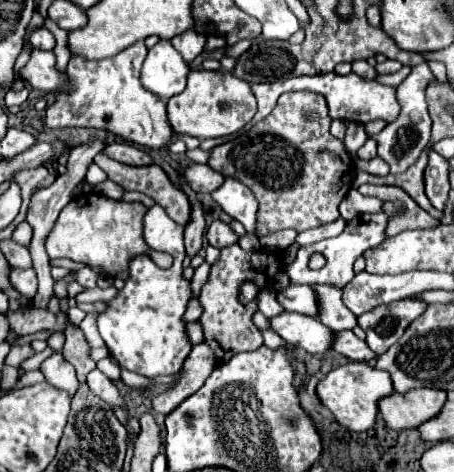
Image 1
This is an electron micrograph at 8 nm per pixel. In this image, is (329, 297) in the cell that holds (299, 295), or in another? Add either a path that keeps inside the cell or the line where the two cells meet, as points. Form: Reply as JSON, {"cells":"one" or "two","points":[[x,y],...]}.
{"cells":"two","points":[[312,285],[312,287],[315,289],[315,292],[317,293],[317,296],[319,297],[320,310],[318,318]]}

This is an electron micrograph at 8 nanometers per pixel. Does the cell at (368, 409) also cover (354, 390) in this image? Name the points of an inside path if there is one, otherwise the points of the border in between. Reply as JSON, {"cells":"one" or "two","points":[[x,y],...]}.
{"cells":"one","points":[[360,398]]}

